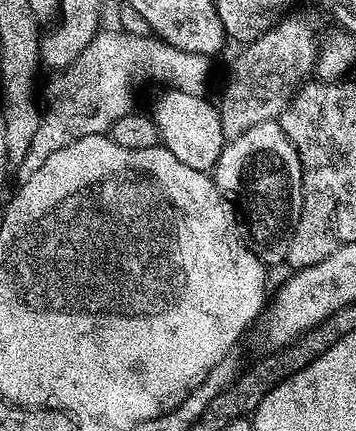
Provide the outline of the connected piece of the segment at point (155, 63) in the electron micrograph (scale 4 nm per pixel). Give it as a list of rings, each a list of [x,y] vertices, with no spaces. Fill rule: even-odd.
[[[119,28],[99,29],[88,48],[84,48],[84,52],[80,52],[70,66],[51,80],[46,90],[46,102],[44,98],[41,107],[40,128],[36,128],[28,156],[24,156],[16,168],[17,177],[23,179],[32,176],[32,172],[37,172],[44,160],[48,160],[56,148],[64,148],[64,144],[84,136],[106,134],[112,123],[120,120],[120,116],[135,109],[134,86],[141,82],[159,82],[162,88],[205,95],[206,81],[210,78],[210,62],[207,55],[172,48],[156,36],[130,35]]]

